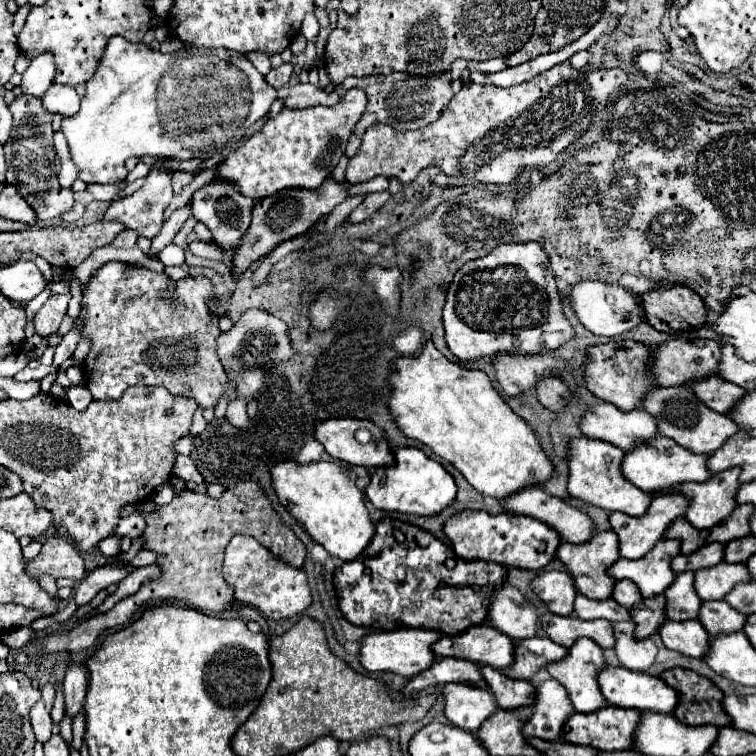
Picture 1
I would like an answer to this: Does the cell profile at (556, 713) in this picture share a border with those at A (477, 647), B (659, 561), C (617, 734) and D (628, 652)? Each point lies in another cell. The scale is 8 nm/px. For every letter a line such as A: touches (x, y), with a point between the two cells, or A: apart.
A: apart
B: apart
C: touches (564, 725)
D: apart

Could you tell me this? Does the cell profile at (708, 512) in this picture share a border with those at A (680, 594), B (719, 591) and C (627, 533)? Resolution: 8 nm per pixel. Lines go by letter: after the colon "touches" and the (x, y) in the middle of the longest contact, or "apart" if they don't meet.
A: apart
B: apart
C: touches (688, 498)

